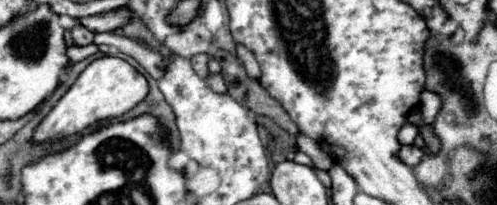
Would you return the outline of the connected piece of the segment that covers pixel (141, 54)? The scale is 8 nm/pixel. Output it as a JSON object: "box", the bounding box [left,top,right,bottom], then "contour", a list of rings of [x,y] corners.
{"box":[93,33,166,79],"contour":[[[96,33],[93,41],[98,46],[108,45],[120,49],[122,53],[134,57],[154,79],[156,79],[156,77],[162,77],[162,69],[166,67],[166,63],[164,63],[164,59],[160,57],[158,51],[152,51],[152,49],[148,49],[148,47],[144,47],[144,45],[140,45],[140,43],[136,43],[136,41],[132,41],[132,39],[126,39],[126,37],[114,33],[110,33],[110,35],[114,37],[110,43],[102,43],[102,41],[96,41],[98,35],[102,35],[102,33]]]}

